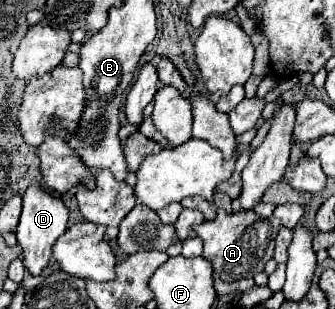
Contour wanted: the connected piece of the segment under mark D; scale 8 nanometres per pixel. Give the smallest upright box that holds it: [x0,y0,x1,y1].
[17,185,69,275]

